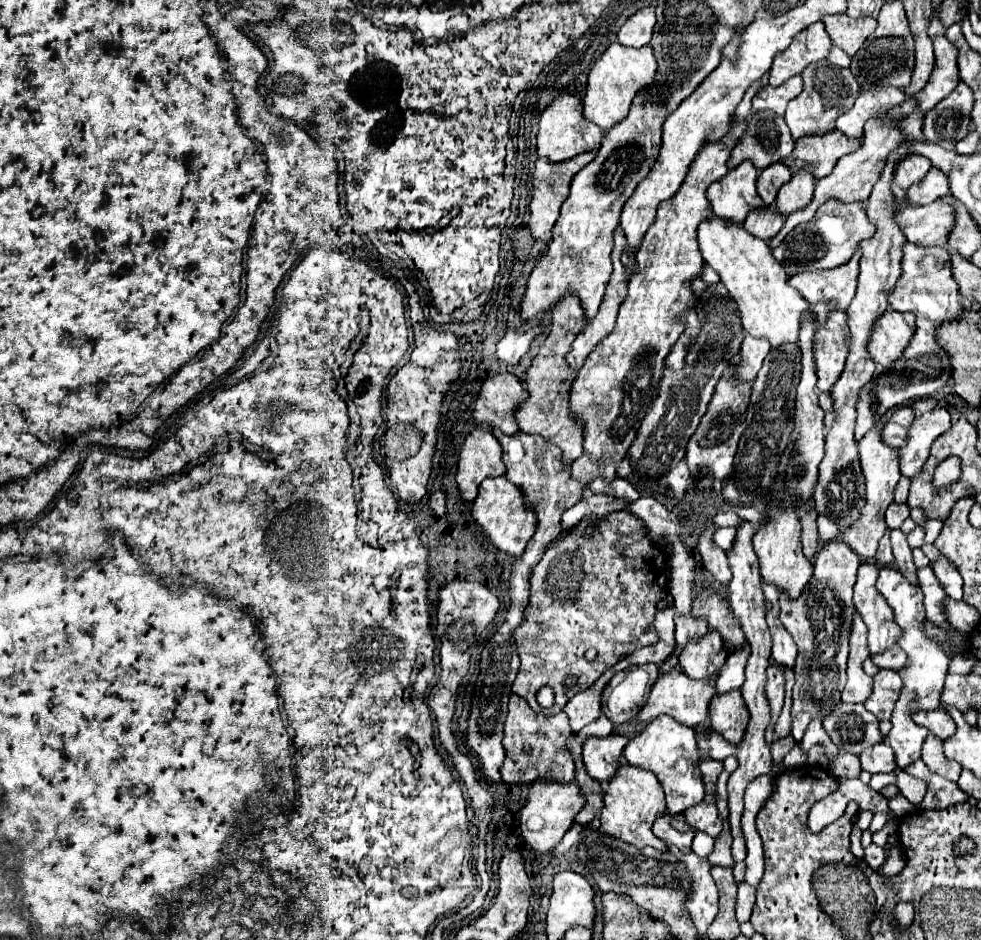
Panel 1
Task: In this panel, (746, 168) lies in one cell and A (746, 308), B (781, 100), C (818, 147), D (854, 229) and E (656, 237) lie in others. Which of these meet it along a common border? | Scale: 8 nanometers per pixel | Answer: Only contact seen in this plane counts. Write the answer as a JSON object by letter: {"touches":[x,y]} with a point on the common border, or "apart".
{"A":{"touches":[727,218]},"B":"apart","C":"apart","D":"apart","E":{"touches":[707,190]}}

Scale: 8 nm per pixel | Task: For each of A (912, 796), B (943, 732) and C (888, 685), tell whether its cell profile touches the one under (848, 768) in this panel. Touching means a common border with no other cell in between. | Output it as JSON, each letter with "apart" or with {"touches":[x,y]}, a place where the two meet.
{"A":"apart","B":"apart","C":"apart"}

